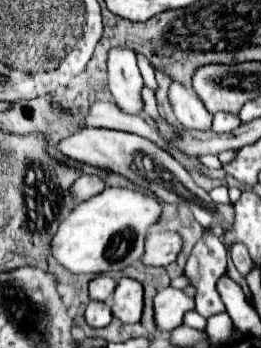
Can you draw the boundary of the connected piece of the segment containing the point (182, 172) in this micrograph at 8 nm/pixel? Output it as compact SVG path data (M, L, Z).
M84 128L84 130L76 132L74 136L64 138L58 144L58 150L78 162L114 170L114 172L126 176L128 180L136 182L144 190L152 192L162 202L180 202L180 194L182 194L188 200L188 206L194 212L196 220L204 228L206 226L222 226L226 230L232 226L232 220L234 220L232 204L214 206L208 192L204 192L202 188L198 188L194 184L190 172L178 160L174 160L166 150L162 150L160 146L156 146L154 142L150 142L142 136L128 134L128 132L116 132L116 130L104 130L104 128Z

